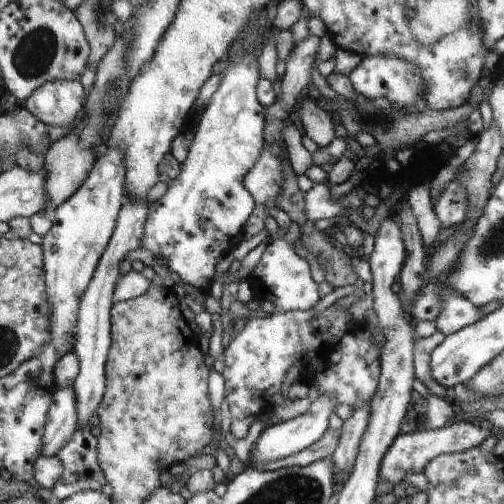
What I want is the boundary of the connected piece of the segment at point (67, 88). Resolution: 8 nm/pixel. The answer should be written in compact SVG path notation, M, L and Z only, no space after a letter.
M55 79L36 87L22 107L44 125L72 128L72 122L85 104L84 90L79 80Z

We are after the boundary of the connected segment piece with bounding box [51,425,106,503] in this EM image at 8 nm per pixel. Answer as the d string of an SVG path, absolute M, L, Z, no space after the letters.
M84 425L55 453L54 457L61 463L60 479L51 489L55 503L84 489L100 491L106 484L97 464L96 442L90 426Z

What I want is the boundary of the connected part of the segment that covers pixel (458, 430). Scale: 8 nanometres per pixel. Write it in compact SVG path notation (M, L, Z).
M461 421L438 429L418 428L408 434L400 432L382 460L379 469L379 480L399 484L400 480L406 475L420 473L426 467L426 464L436 456L443 453L467 452L475 447L480 447L480 444L488 439L490 435L490 428L486 424L476 421Z

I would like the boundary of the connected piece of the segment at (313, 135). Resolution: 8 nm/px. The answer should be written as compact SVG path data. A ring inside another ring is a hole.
M304 102L300 107L299 117L306 130L306 136L320 149L325 149L336 138L331 117L314 102Z

